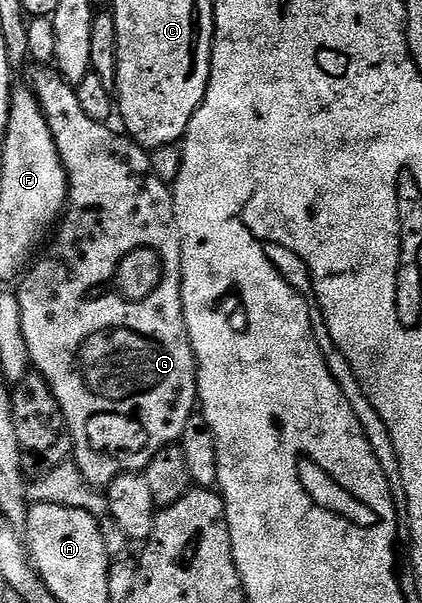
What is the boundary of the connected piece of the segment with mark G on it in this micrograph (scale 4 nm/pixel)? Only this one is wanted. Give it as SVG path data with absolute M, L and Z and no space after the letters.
M37 67L34 71L31 92L41 105L45 122L49 124L49 134L53 137L65 173L69 177L69 199L67 212L56 230L57 242L50 247L49 254L41 262L38 260L20 278L21 289L18 288L16 294L19 299L19 311L23 311L23 335L27 339L30 366L47 379L67 419L67 427L73 436L72 460L89 480L90 485L108 487L119 475L142 472L149 466L151 459L155 459L160 449L180 442L183 427L187 427L187 419L195 415L199 405L197 360L193 357L193 348L189 342L181 306L181 237L177 234L177 223L173 220L173 194L170 186L163 184L151 171L149 153L128 136L108 129L110 126L106 122L91 119L91 115L87 115L87 111L79 107L76 88L52 68L49 68L50 70L47 68L49 67Z

